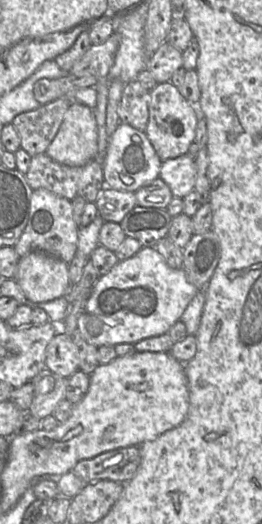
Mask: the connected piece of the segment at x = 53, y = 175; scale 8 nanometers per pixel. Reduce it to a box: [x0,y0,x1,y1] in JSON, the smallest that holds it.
[25,153,106,202]

